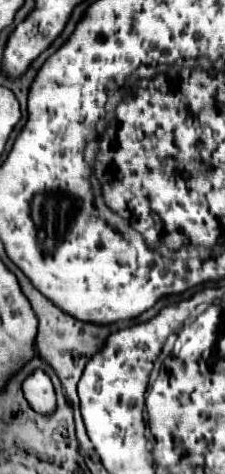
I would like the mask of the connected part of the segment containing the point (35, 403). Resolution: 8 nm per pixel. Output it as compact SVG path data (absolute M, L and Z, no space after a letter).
M35 370L25 382L23 382L23 390L25 390L25 398L29 402L29 406L37 412L37 414L45 414L51 416L57 408L55 402L55 390L53 384L49 380L49 376L41 370Z

